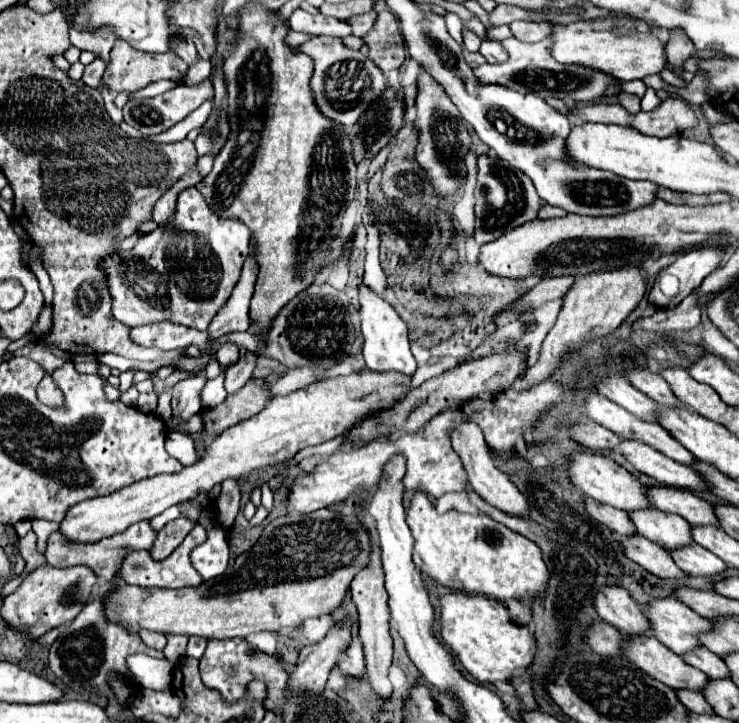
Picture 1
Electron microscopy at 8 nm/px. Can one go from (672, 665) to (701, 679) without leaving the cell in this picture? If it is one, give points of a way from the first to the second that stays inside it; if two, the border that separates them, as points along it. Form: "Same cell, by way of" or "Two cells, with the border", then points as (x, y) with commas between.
Same cell, by way of (683, 676)

